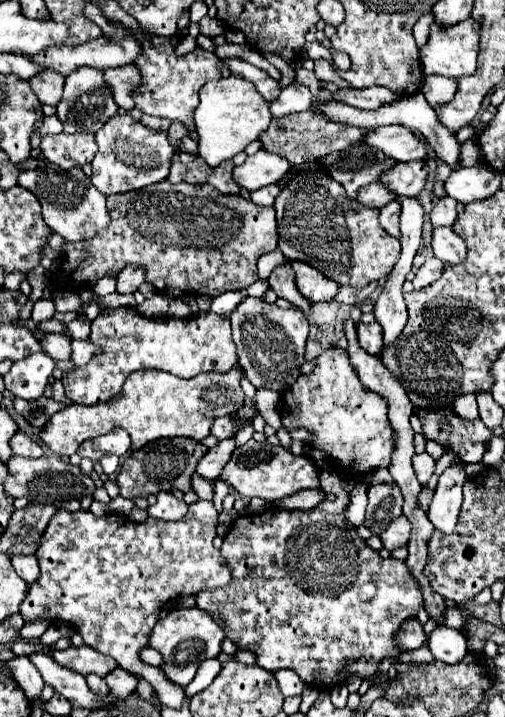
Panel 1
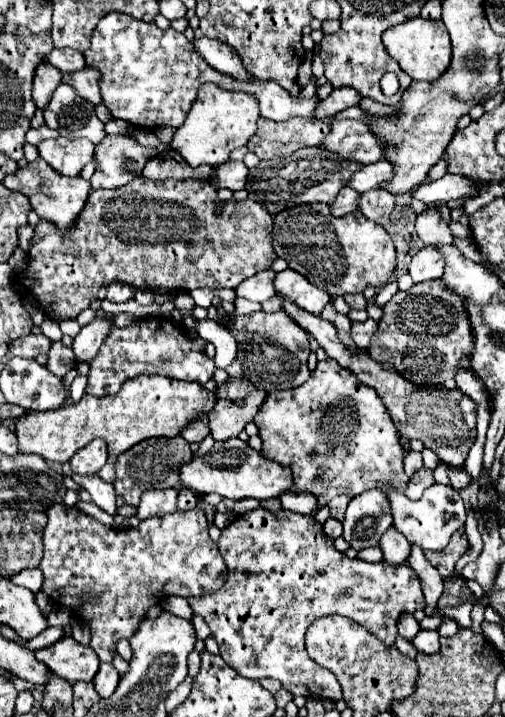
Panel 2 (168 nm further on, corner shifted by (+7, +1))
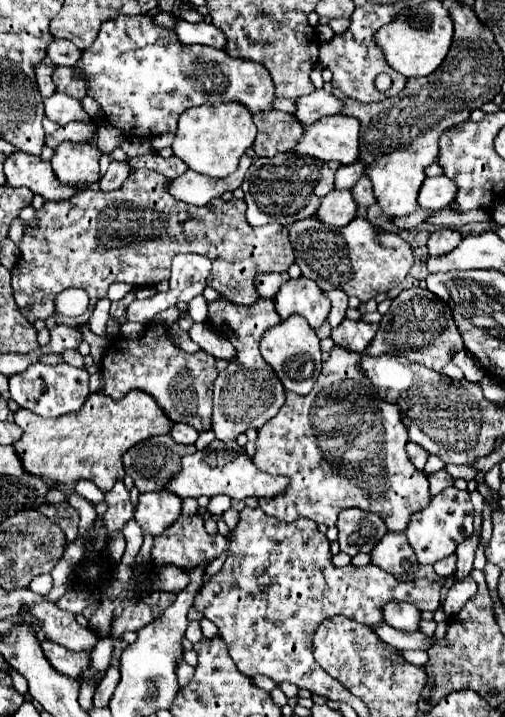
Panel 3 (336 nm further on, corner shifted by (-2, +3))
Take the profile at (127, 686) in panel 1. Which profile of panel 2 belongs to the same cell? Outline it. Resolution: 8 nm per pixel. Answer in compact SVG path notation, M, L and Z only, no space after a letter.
M100 664L100 672L96 672L94 688L102 698L108 698L116 690L118 680L120 680L120 676L112 664Z

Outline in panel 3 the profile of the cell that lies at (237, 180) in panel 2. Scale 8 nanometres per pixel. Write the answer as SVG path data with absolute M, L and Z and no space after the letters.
M243 156L239 162L239 168L227 178L209 178L209 176L193 172L193 170L187 170L185 174L181 174L179 178L169 182L167 192L181 202L187 202L193 206L205 206L211 198L217 198L227 190L239 188L251 162L253 160L249 156Z

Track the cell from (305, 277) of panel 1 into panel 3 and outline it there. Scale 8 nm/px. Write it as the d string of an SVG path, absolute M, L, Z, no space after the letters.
M307 278L285 282L275 294L273 302L277 314L283 320L287 320L291 314L301 314L307 318L313 330L317 330L325 322L331 310L331 302L323 298L323 290Z

